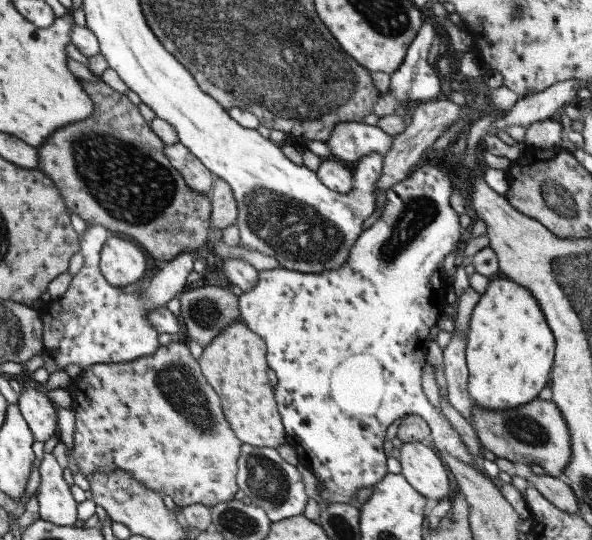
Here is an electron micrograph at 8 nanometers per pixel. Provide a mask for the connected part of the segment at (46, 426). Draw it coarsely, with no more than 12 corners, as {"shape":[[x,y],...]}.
{"shape":[[48,385],[20,391],[16,409],[34,441],[58,427]]}

